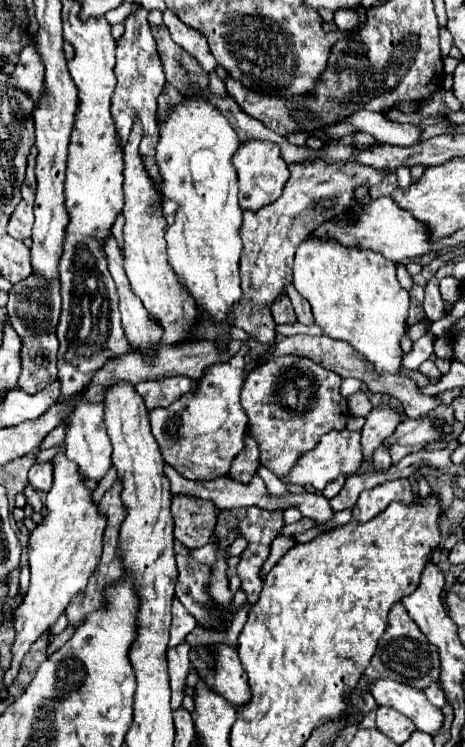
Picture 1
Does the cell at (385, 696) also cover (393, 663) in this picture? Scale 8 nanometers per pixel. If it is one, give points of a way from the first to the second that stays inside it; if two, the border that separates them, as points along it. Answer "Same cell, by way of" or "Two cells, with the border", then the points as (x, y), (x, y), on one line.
Two cells, with the border (369, 692), (369, 685), (380, 678), (391, 678), (396, 682), (409, 684), (418, 690), (424, 691)

